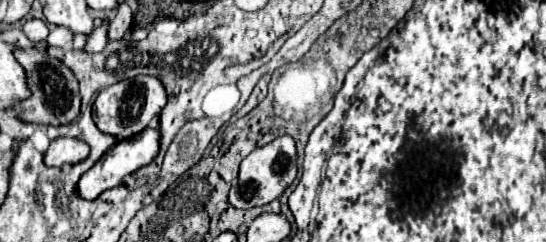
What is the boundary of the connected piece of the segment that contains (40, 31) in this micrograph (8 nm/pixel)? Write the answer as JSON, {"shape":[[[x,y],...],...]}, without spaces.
{"shape":[[[28,20],[24,24],[24,34],[32,40],[32,42],[44,42],[48,36],[48,26],[44,20]]]}

